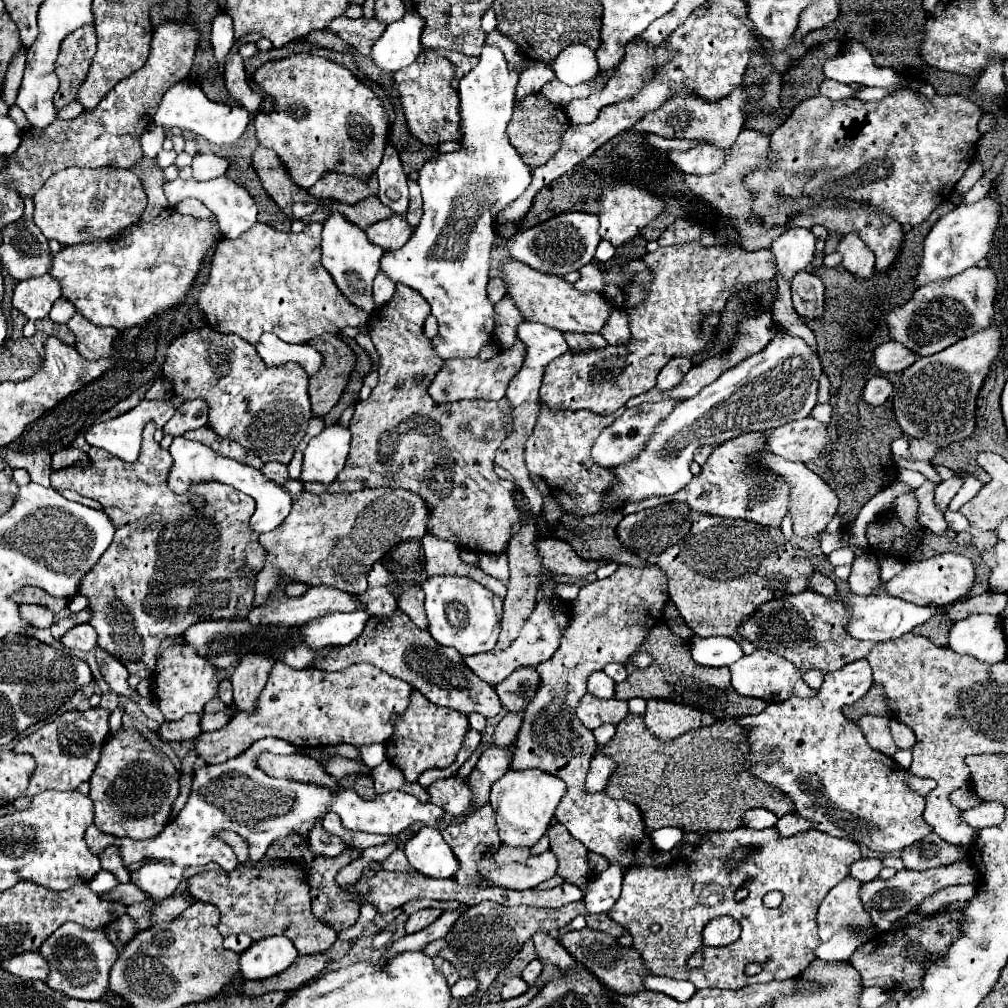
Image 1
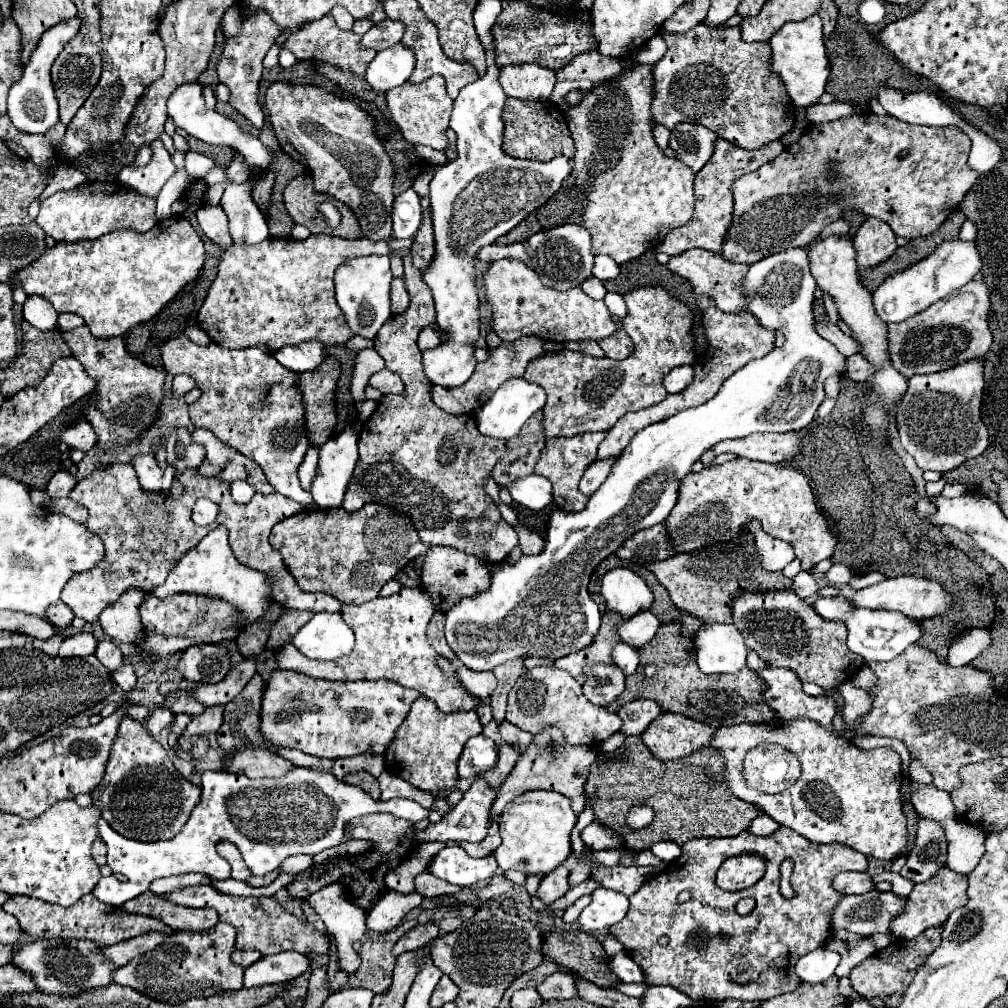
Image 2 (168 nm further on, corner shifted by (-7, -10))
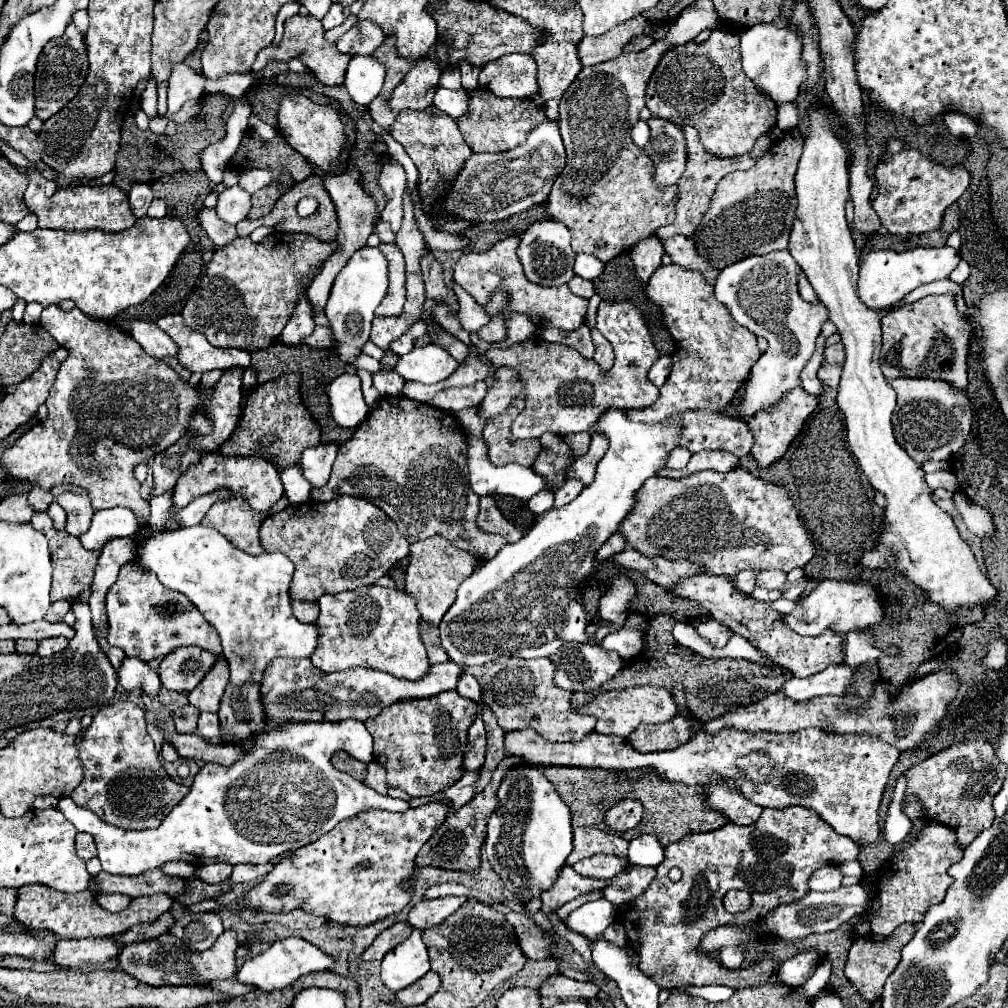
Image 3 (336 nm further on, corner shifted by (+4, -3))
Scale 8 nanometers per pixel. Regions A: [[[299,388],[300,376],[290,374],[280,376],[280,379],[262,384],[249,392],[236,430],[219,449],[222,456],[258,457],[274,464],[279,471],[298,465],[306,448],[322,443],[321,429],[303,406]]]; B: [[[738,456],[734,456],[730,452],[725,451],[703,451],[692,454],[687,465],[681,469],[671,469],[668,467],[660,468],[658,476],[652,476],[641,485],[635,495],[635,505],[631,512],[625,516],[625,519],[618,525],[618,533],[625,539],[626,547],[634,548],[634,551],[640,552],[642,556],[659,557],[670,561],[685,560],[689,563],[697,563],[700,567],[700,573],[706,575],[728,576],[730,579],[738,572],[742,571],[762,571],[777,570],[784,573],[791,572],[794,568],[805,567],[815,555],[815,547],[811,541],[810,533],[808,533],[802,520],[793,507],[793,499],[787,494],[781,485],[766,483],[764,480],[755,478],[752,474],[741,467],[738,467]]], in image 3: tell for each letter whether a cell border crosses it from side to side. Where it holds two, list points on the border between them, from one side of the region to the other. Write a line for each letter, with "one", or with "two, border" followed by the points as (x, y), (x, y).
A: one
B: two, border (737, 467), (733, 467), (726, 472), (701, 470), (678, 479), (658, 476)

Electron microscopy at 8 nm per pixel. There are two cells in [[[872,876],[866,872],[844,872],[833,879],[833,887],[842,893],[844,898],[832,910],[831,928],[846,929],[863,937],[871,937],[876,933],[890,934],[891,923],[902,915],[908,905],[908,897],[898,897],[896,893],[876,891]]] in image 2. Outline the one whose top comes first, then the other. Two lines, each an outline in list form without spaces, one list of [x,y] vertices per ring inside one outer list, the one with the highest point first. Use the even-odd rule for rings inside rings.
[[[844,872],[833,879],[833,887],[845,896],[861,895],[872,891],[875,883],[866,872]]]
[[[868,891],[861,895],[848,895],[841,899],[840,903],[832,910],[831,928],[846,929],[863,937],[871,937],[876,933],[890,934],[891,923],[897,919],[897,915],[902,915],[908,905],[908,897],[898,897],[896,893],[876,891]]]

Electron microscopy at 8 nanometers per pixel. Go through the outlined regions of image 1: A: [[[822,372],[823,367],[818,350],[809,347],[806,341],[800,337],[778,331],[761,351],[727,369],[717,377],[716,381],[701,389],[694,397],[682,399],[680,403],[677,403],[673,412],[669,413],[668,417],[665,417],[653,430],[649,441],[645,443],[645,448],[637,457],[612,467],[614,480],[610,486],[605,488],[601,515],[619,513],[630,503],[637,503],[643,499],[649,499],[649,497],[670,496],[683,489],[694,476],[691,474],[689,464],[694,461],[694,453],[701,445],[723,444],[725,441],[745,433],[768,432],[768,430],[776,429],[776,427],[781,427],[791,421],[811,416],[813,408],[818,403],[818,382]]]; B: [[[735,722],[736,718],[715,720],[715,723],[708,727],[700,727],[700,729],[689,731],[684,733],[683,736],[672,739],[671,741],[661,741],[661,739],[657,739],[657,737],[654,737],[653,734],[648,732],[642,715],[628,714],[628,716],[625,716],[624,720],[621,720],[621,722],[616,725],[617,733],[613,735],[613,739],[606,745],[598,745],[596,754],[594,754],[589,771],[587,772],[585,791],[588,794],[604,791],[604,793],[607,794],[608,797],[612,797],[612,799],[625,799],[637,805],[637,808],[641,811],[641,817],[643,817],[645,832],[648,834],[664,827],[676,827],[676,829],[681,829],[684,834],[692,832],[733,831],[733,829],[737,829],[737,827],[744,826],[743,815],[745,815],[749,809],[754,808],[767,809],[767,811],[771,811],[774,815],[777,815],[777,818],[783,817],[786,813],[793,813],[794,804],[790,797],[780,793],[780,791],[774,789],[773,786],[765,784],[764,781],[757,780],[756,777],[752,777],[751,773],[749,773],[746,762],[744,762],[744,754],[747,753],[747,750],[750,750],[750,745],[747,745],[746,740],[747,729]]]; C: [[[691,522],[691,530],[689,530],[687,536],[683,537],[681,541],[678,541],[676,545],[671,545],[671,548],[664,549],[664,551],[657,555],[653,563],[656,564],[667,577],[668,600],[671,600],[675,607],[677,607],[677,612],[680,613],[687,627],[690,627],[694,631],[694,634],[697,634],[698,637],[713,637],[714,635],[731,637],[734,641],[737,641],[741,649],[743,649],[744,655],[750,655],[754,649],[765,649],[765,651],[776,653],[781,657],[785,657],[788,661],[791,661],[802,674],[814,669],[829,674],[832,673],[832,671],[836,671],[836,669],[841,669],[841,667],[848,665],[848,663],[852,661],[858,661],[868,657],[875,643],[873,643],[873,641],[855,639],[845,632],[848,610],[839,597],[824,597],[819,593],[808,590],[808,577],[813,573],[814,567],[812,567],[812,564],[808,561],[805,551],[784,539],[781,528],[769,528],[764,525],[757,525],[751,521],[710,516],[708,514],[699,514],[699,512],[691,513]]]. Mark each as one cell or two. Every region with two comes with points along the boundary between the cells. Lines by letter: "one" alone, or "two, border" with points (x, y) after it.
A: one
B: two, border (596, 753), (601, 752), (608, 756), (615, 765), (612, 774), (604, 786), (604, 790)
C: two, border (807, 590), (776, 596), (767, 600), (737, 627), (737, 632), (756, 648)

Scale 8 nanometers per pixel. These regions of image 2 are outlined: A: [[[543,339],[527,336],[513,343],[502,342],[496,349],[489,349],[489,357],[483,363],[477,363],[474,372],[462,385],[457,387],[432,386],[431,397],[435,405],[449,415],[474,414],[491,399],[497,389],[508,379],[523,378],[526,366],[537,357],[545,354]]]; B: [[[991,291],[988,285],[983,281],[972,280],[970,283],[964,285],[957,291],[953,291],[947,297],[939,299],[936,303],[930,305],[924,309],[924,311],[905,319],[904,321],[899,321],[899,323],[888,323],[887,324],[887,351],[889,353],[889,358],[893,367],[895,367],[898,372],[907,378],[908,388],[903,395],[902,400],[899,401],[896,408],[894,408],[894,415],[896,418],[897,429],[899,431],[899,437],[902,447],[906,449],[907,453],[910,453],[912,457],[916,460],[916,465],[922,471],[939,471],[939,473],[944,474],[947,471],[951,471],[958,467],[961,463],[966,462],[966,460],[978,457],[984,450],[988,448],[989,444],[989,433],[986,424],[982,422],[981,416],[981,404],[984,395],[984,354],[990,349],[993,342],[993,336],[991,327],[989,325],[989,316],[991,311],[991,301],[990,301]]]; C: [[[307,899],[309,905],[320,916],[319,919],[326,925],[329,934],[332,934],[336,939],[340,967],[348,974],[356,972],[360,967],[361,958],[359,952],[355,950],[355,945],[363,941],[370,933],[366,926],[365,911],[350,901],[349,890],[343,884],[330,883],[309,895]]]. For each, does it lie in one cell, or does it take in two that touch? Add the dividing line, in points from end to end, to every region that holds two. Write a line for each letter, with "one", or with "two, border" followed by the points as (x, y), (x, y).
A: one
B: two, border (982, 357), (970, 358), (943, 370), (931, 373), (917, 373), (907, 378)
C: one

